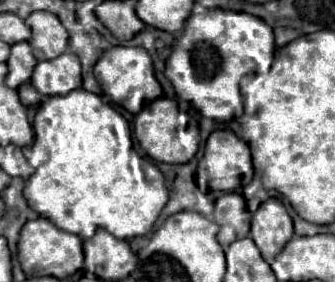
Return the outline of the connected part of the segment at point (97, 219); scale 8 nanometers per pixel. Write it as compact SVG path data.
M75 89L67 95L45 97L37 109L35 143L31 149L45 149L47 159L25 183L25 199L33 211L55 223L59 229L73 233L81 239L93 237L95 229L107 229L117 239L133 239L153 229L161 209L169 201L163 173L146 157L140 157L133 149L131 131L125 117L107 103L101 95L85 89Z

